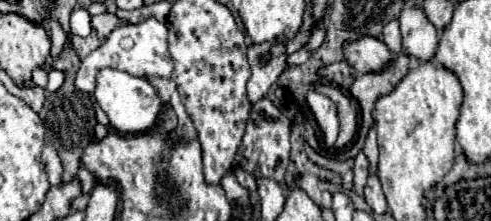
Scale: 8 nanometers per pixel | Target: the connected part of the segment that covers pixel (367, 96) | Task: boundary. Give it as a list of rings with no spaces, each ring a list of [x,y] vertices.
[[[399,54],[393,56],[391,62],[385,64],[383,70],[379,72],[369,72],[369,74],[361,74],[353,86],[351,86],[351,94],[355,96],[355,100],[361,106],[361,128],[359,128],[359,136],[357,142],[347,150],[347,152],[339,152],[339,160],[347,160],[347,158],[355,158],[357,152],[363,150],[363,140],[367,136],[367,130],[373,122],[371,114],[373,114],[373,106],[375,100],[383,94],[389,94],[399,80],[405,76],[405,72],[409,70],[409,56],[407,54]]]

